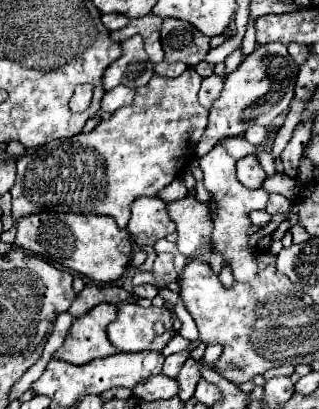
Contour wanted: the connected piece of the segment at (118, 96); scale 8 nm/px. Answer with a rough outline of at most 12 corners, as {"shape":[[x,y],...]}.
{"shape":[[115,87],[103,95],[101,111],[115,113],[133,101],[133,89]]}

